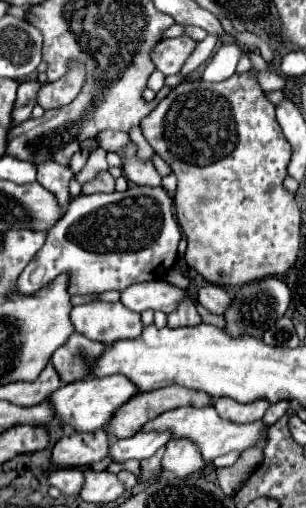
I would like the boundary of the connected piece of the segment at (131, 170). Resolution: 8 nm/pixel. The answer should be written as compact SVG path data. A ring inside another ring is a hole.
M128 144L118 154L124 160L124 166L122 166L124 176L130 182L134 182L138 186L158 186L160 184L162 176L156 172L156 168L154 168L154 164L150 160L148 162L140 162L136 158L136 146L134 144Z

